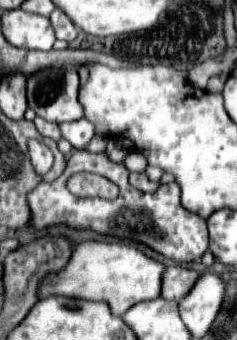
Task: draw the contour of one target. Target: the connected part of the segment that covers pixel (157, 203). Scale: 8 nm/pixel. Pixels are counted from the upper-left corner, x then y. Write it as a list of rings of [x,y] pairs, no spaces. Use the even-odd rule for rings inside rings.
[[[75,151],[69,157],[67,169],[61,173],[61,177],[57,177],[53,183],[41,181],[29,193],[27,199],[29,199],[29,207],[33,213],[31,225],[35,229],[45,229],[49,225],[67,223],[77,229],[93,229],[93,231],[99,231],[99,233],[105,233],[111,237],[141,241],[147,247],[151,247],[153,251],[157,251],[169,259],[175,259],[175,261],[199,259],[209,248],[207,221],[195,213],[187,213],[187,209],[181,207],[179,187],[173,183],[167,183],[167,185],[161,185],[155,193],[143,193],[129,185],[127,175],[129,175],[129,171],[123,167],[123,163],[113,163],[103,153]],[[79,171],[99,173],[99,175],[111,179],[121,189],[119,197],[115,201],[75,197],[67,189],[67,179]]]

